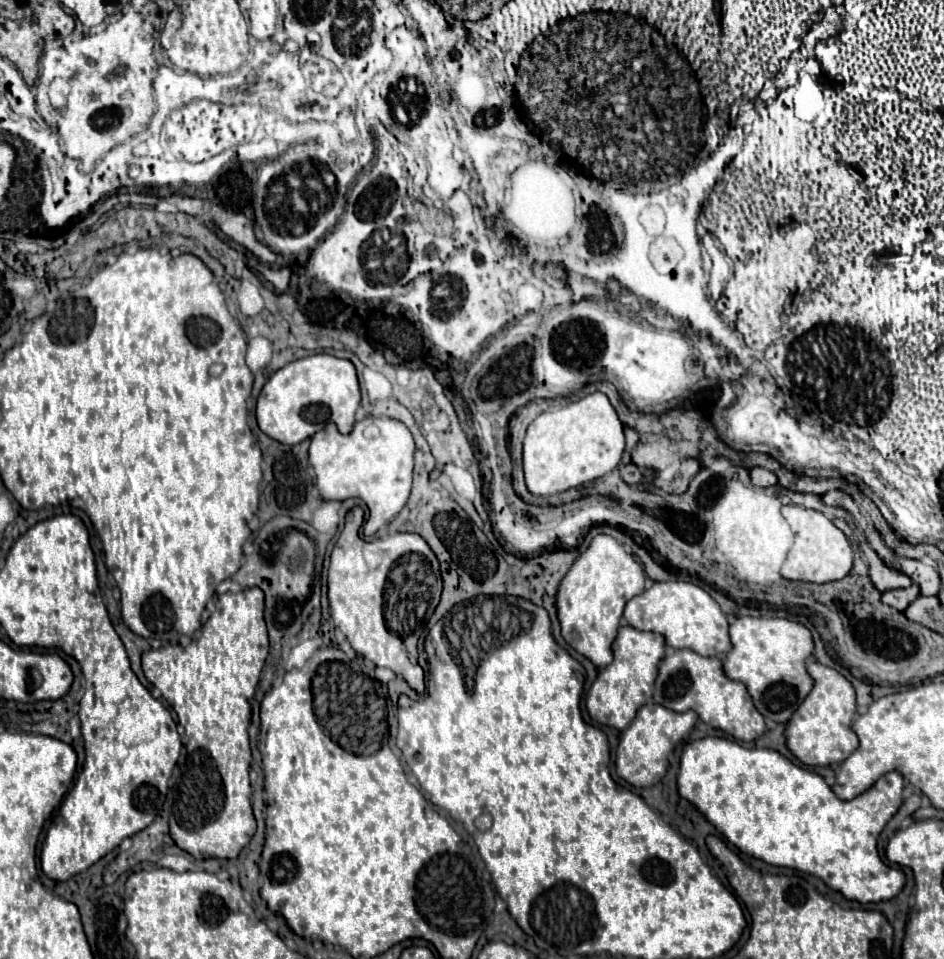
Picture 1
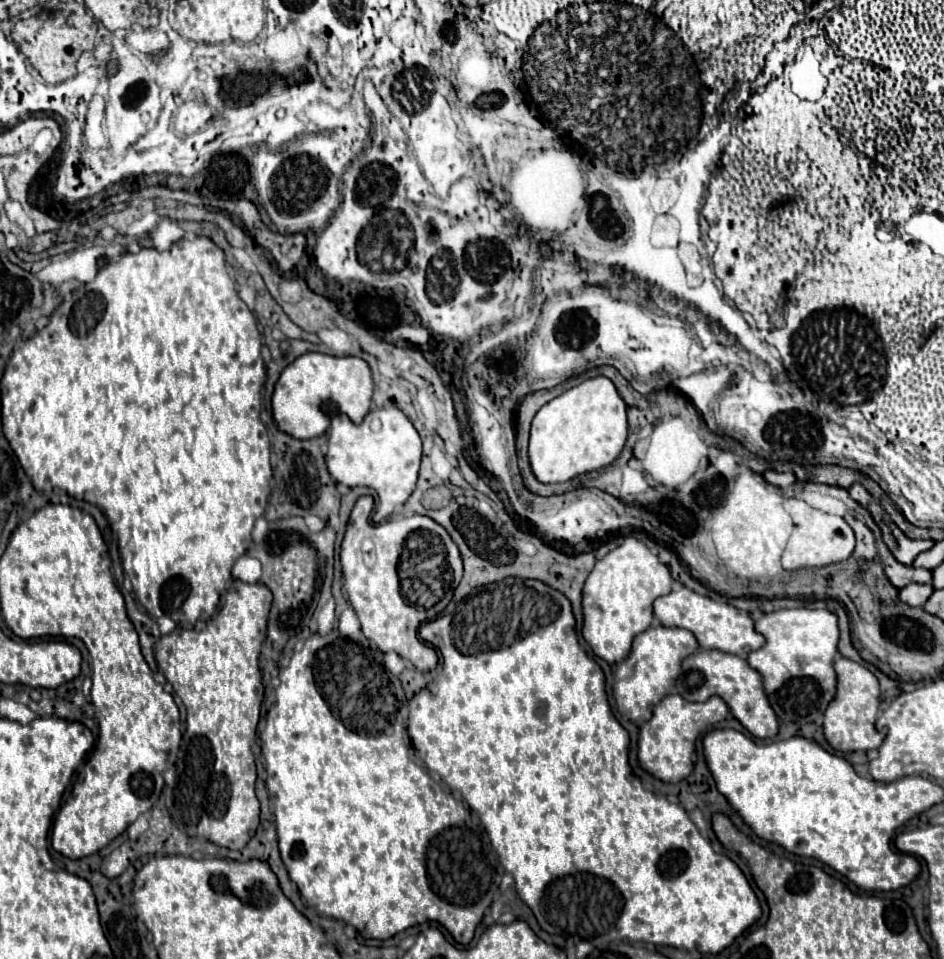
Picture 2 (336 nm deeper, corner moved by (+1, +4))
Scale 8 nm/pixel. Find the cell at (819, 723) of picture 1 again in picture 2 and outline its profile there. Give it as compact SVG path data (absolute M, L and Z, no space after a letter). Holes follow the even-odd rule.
M837 656L833 660L837 672L837 694L829 702L823 720L823 734L827 742L837 752L857 752L857 750L875 750L883 742L883 734L875 730L875 718L879 710L879 682L877 678L861 664Z

